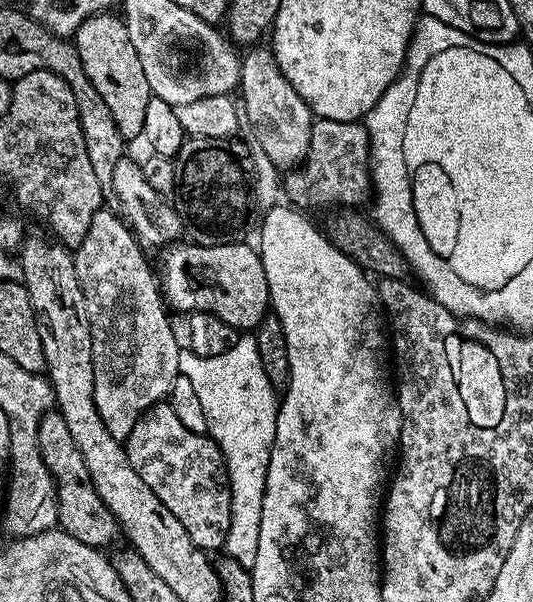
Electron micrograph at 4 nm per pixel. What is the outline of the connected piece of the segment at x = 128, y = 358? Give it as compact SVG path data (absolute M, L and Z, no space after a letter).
M108 208L100 209L94 216L94 220L90 220L90 232L86 232L86 240L82 240L82 244L75 247L74 250L76 271L80 277L82 292L86 296L86 312L90 316L90 328L92 329L92 351L94 352L94 404L98 404L98 412L102 416L106 428L110 428L110 432L121 440L128 439L130 432L134 428L134 424L138 424L138 420L149 408L151 408L151 406L167 399L170 388L174 384L174 380L181 374L178 368L178 356L182 349L182 343L176 338L173 319L171 317L168 319L169 311L166 309L166 303L164 301L162 287L158 281L157 271L154 269L154 266L148 263L148 258L144 253L146 253L145 247L141 245L136 235L132 233L128 223L124 221L119 213L113 212L113 214L111 214Z

